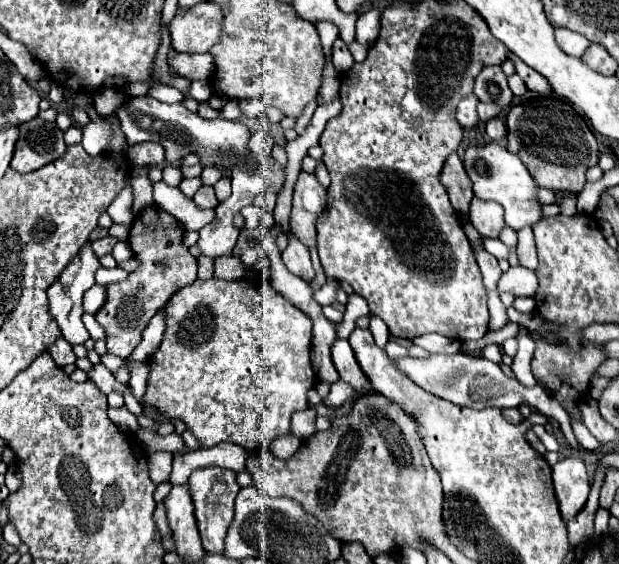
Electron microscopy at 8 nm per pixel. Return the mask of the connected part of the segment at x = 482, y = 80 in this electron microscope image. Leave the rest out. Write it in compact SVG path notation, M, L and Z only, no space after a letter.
M501 65L481 69L481 73L475 79L475 95L483 103L497 103L497 105L511 103L513 93L507 85L507 77L503 75Z

